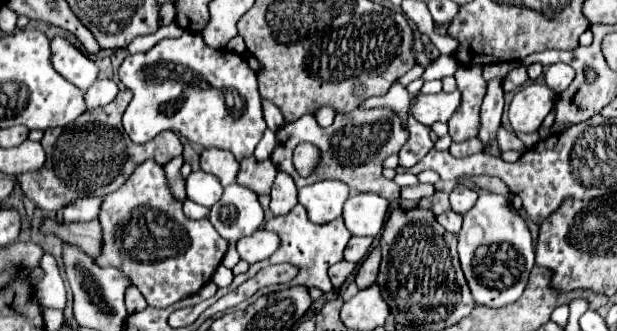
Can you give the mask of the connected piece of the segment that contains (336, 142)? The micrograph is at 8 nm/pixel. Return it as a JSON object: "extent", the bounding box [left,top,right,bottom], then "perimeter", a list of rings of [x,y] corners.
{"extent":[273,108,409,200],"perimeter":[[[357,108],[347,114],[337,114],[335,122],[329,128],[321,128],[313,116],[301,116],[295,122],[287,122],[281,132],[277,132],[277,146],[273,150],[273,164],[277,170],[287,172],[291,166],[293,150],[299,142],[313,142],[321,150],[321,164],[309,178],[295,180],[297,188],[317,182],[317,180],[341,180],[351,190],[357,192],[375,192],[387,200],[399,198],[399,186],[393,180],[383,178],[381,164],[387,156],[401,150],[405,140],[409,138],[409,130],[403,128],[401,118],[391,108]]]}

